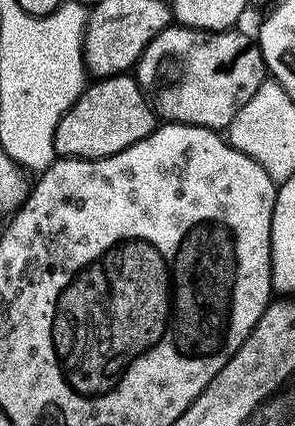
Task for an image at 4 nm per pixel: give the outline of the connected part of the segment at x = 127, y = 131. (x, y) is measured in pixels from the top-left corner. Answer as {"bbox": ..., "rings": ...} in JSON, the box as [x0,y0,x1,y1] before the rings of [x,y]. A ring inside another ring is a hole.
{"bbox":[54,75,156,157],"rings":[[[130,75],[103,77],[87,84],[56,123],[54,151],[64,157],[111,157],[144,139],[156,128],[156,114],[142,86]]]}

